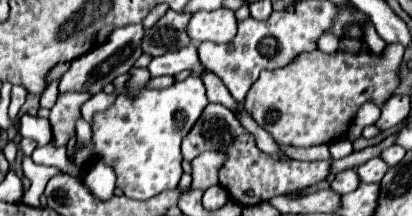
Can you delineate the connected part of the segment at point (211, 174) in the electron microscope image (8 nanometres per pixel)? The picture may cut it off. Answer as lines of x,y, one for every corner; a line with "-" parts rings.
203,152
191,162
191,186
189,190
207,190
219,184
219,166
227,160
227,152

